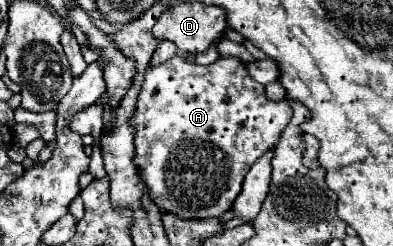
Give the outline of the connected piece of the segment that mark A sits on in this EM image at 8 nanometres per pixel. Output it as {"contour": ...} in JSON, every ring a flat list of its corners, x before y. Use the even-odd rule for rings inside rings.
{"contour":[[174,56,166,62,162,62,160,66,148,66,146,70,146,78,144,78,144,86,140,90,138,102,136,102,136,164,140,166,140,178,144,178,144,182,150,188,150,198,162,208,168,210,176,216,182,218,210,218,210,216,222,216,224,212,228,212,232,208,232,202,236,200,236,196,242,190,242,182,244,176,248,174,248,170,252,168,252,164,264,154,268,152,274,144,276,138,280,138,284,126,288,124,288,120,292,118,292,108,290,102,284,98,280,102,268,100,264,94,264,86,254,82,248,72,244,70,244,64,238,58,220,58,210,66,200,66,200,64,188,64,182,58]]}

